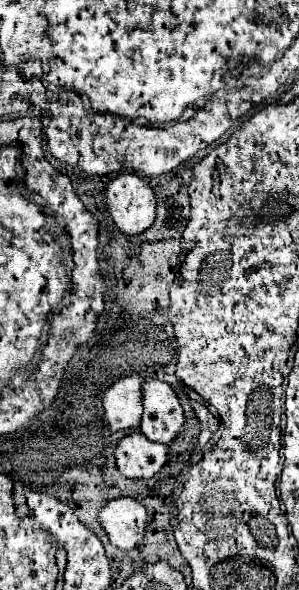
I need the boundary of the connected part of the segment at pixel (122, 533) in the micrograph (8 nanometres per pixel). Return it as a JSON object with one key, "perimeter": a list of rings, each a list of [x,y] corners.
{"perimeter":[[[116,497],[100,511],[100,523],[118,549],[134,549],[146,535],[146,507],[134,497]]]}

